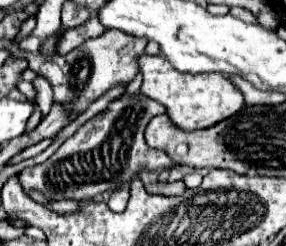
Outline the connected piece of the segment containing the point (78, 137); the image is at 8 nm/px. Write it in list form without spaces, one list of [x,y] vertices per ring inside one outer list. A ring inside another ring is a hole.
[[[142,93],[122,95],[112,101],[102,113],[84,123],[72,137],[68,137],[58,151],[36,167],[28,167],[20,173],[20,183],[24,191],[36,189],[50,199],[76,199],[86,201],[98,193],[114,191],[116,187],[128,183],[140,167],[152,171],[156,167],[172,169],[178,163],[172,161],[164,151],[150,149],[144,141],[144,129],[148,121],[160,113],[166,113],[164,105],[144,97]]]

